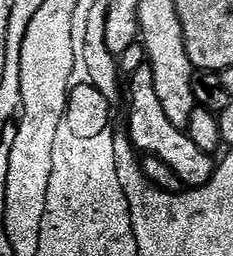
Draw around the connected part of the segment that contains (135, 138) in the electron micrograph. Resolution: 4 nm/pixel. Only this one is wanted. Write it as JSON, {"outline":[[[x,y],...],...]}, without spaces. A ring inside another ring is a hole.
{"outline":[[[146,62],[129,76],[128,82],[129,94],[127,90],[127,114],[129,110],[129,128],[127,127],[127,135],[131,141],[132,147],[142,155],[149,154],[155,156],[159,160],[163,160],[163,162],[181,178],[182,185],[188,189],[197,189],[209,183],[216,170],[216,161],[212,155],[199,152],[199,148],[195,147],[195,144],[184,134],[184,131],[180,127],[173,125],[171,120],[164,114],[163,104],[160,103],[159,96],[156,95],[154,70],[151,69]]]}

